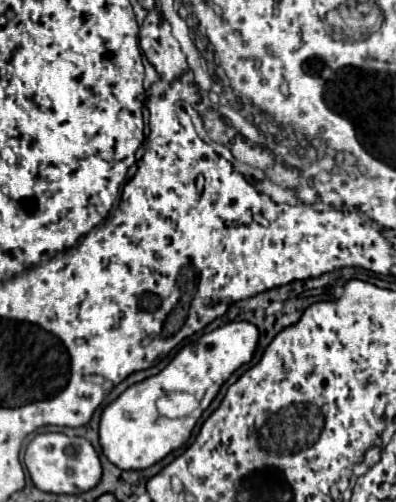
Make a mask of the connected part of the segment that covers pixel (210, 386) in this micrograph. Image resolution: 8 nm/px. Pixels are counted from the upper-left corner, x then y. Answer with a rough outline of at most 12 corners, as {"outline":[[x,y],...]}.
{"outline":[[259,329],[185,345],[103,409],[99,443],[141,471],[183,447]]}

